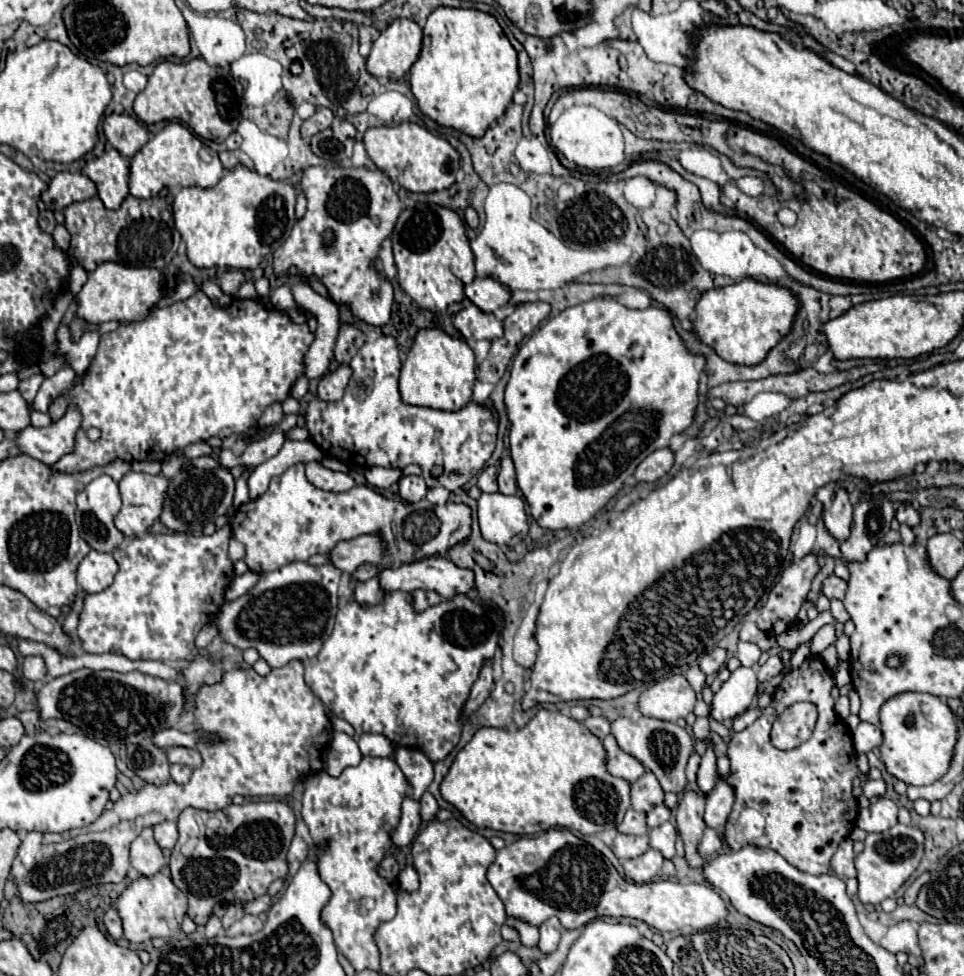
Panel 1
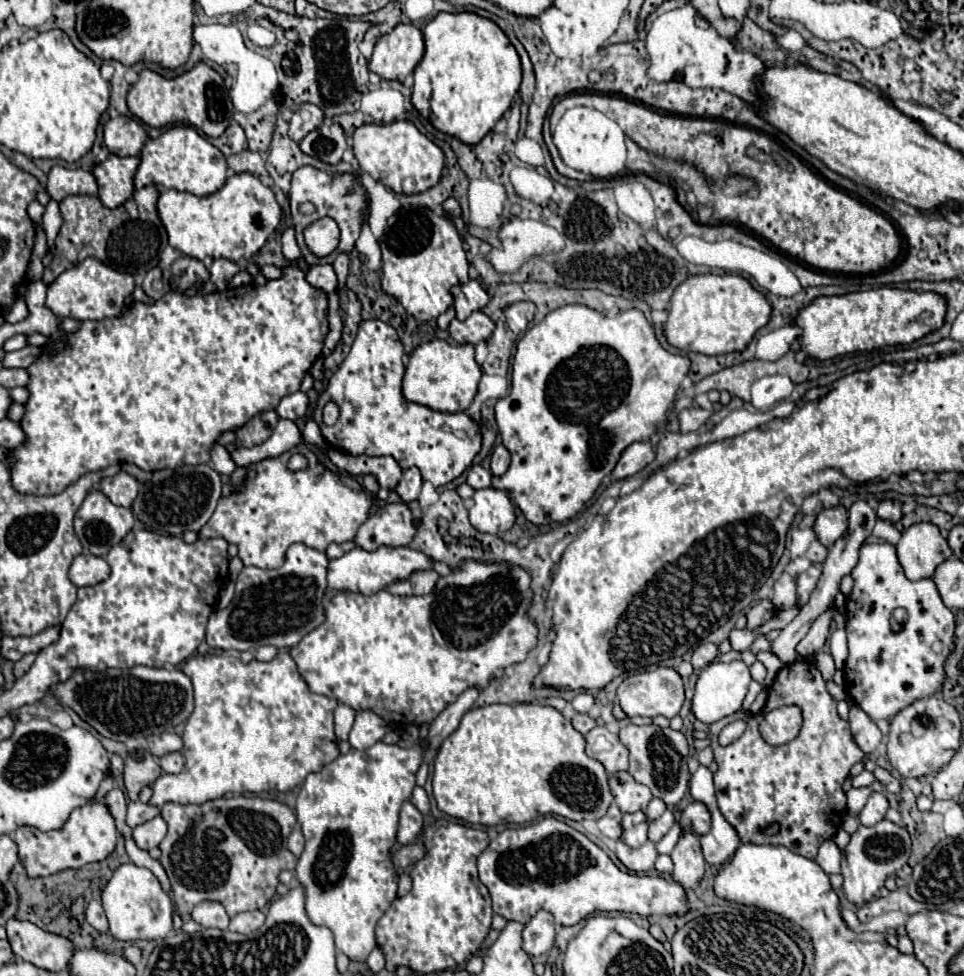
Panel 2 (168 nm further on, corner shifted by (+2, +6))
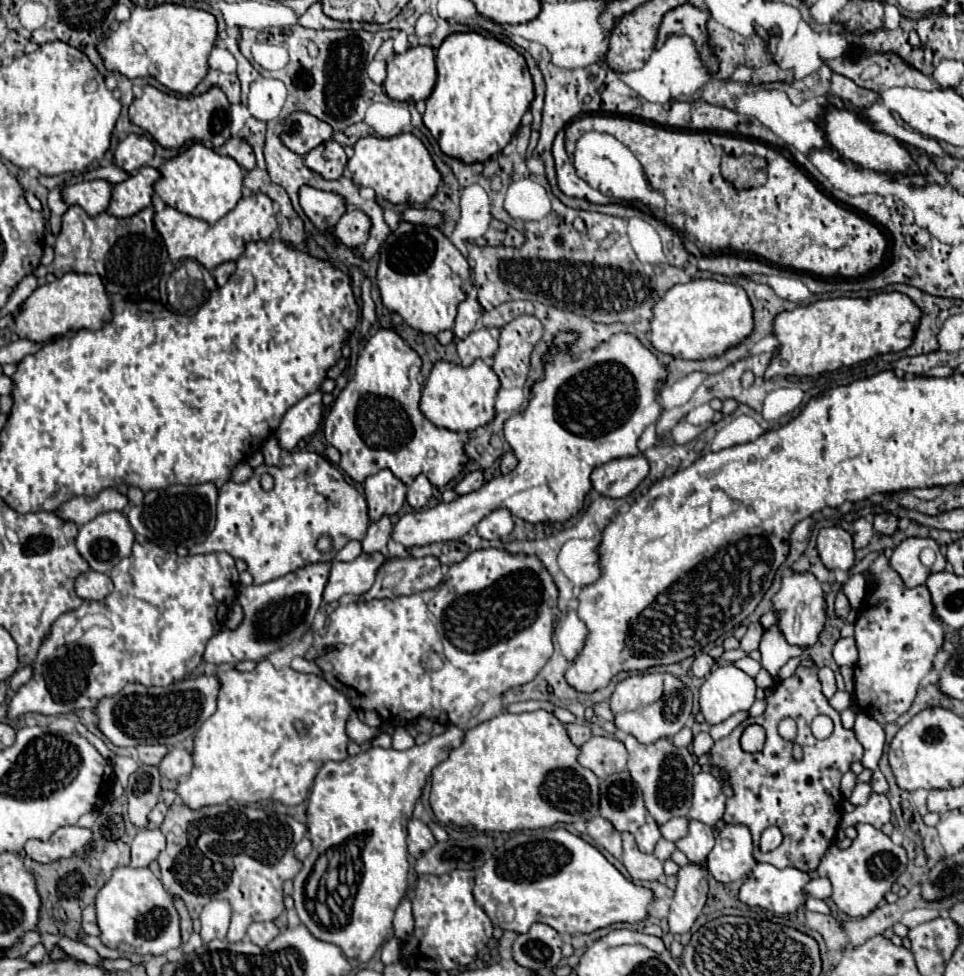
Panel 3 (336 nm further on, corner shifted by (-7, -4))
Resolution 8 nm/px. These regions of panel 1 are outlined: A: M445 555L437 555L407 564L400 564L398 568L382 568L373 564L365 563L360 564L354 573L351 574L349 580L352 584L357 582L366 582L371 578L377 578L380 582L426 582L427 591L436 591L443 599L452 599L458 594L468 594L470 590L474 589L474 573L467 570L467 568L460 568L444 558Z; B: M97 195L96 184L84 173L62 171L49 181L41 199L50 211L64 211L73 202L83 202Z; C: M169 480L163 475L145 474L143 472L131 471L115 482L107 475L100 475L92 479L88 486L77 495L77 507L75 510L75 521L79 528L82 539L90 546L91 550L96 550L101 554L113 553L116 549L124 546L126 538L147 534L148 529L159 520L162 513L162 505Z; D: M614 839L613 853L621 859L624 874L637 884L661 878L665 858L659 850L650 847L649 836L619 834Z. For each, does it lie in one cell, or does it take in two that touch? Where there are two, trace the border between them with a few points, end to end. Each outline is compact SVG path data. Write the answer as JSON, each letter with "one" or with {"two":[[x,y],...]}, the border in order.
{"A":"one","B":"one","C":{"two":[[117,483],[121,506],[113,522],[115,527],[126,537]]},"D":{"two":[[651,847],[636,857],[621,859]]}}

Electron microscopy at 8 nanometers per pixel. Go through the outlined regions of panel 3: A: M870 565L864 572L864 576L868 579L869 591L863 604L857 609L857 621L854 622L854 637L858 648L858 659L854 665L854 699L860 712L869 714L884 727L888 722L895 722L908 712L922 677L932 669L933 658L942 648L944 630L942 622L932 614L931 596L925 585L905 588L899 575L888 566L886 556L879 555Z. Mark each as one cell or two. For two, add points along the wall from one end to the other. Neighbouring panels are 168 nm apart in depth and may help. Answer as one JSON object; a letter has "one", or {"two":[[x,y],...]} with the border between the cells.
{"A":"one"}

